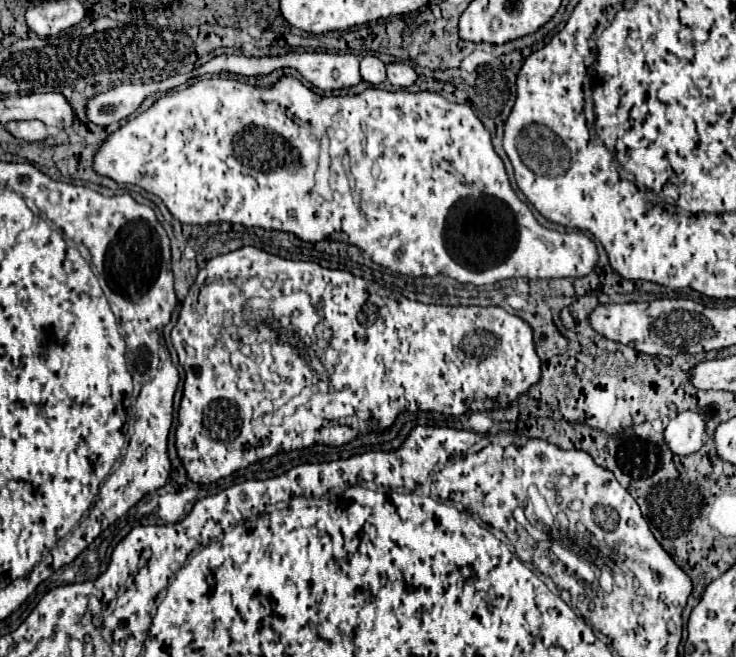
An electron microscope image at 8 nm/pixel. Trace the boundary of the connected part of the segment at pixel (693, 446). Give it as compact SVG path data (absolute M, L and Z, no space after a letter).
M681 412L677 414L677 426L665 426L663 438L673 454L687 456L703 446L705 434L705 414L703 412Z

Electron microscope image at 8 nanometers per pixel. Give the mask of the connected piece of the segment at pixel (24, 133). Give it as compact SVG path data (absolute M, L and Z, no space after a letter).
M25 120L25 122L9 122L5 128L23 140L45 140L47 138L47 126L39 120Z

